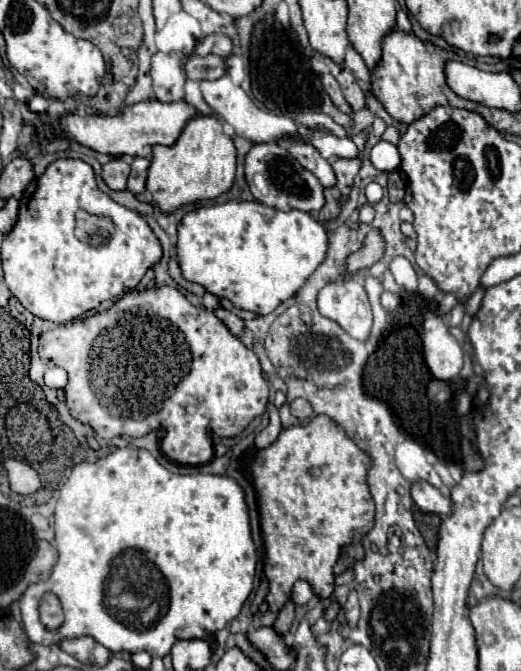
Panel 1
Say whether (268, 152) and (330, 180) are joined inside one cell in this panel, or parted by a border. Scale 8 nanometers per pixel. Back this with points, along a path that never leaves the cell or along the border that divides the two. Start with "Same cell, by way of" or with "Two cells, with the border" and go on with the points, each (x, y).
Two cells, with the border (288, 145), (290, 155), (293, 155), (298, 160), (298, 163), (302, 164), (302, 167), (311, 171), (325, 188)

